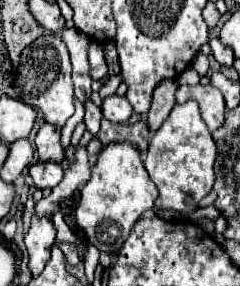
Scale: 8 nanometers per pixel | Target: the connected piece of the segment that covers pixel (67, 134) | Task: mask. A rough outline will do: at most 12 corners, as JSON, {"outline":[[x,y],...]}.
{"outline":[[76,99],[76,113],[62,127],[62,147],[68,149],[74,127],[84,117],[84,105]]}

